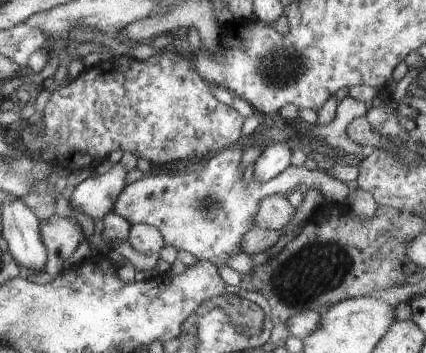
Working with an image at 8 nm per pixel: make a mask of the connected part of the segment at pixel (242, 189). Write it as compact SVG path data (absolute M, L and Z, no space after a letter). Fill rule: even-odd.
M243 141L238 148L228 147L221 150L211 158L199 161L199 168L193 170L183 170L179 168L179 172L159 172L151 171L141 180L129 184L123 192L118 195L115 202L114 211L127 218L131 224L145 223L161 230L166 244L171 244L177 251L184 250L192 254L197 260L205 260L221 266L227 264L227 260L235 254L242 252L242 242L246 234L256 226L256 218L258 217L259 206L262 200L269 195L284 194L287 195L294 191L301 184L310 185L312 182L319 188L321 195L327 203L334 203L335 206L346 208L347 196L349 196L349 186L341 180L333 179L326 172L307 170L302 166L291 165L286 171L283 171L277 178L273 178L271 182L259 182L257 178L251 177L247 180L247 174L255 172L255 163L251 164L245 172L241 172L241 164L243 164L243 154L245 154L245 146L248 142Z

